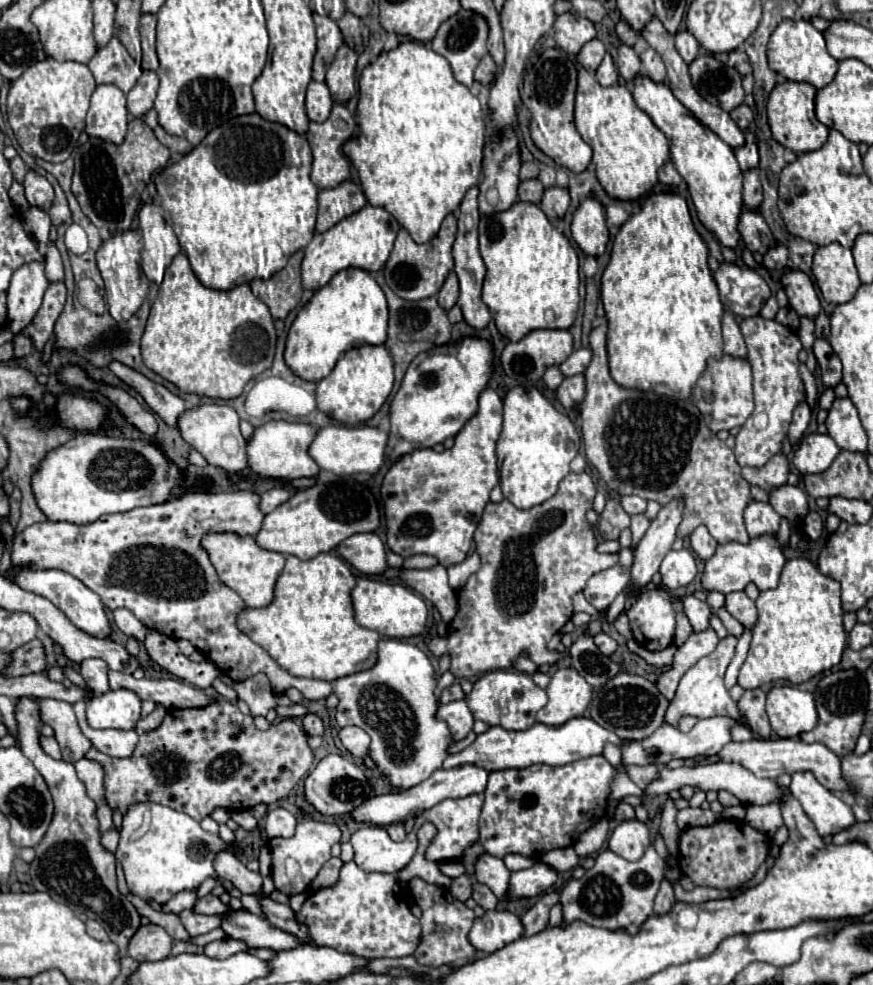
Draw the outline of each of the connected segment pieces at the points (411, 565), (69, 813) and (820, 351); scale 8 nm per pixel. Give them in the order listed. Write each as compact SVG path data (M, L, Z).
M412 555L408 559L404 559L404 567L406 569L428 569L428 567L434 567L438 561L434 557L428 557L428 555Z
M20 697L16 701L16 721L20 749L46 779L56 805L56 813L46 837L34 847L36 859L30 863L34 889L48 893L54 901L64 903L74 911L78 911L78 905L84 907L84 915L102 923L110 941L116 943L120 947L120 955L124 955L130 937L140 927L140 915L136 907L124 895L120 895L116 887L116 857L100 843L102 835L96 817L96 803L88 797L86 787L78 779L74 765L62 759L52 759L40 747L42 719L36 699Z
M816 339L812 351L816 355L816 361L818 361L824 385L834 389L842 381L842 363L840 363L838 355L832 351L830 343L824 341L824 339Z

